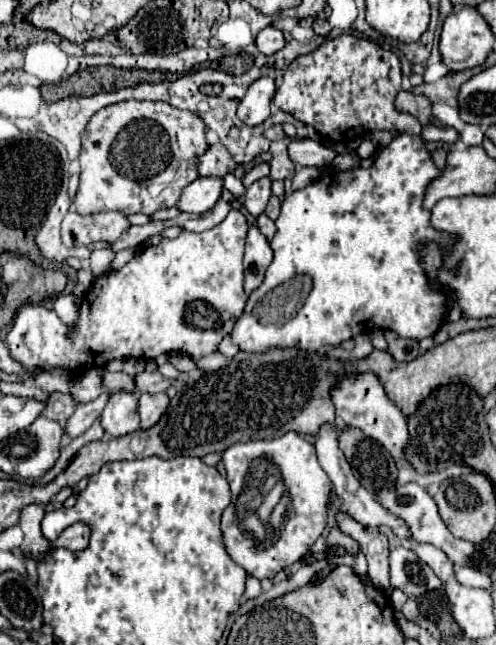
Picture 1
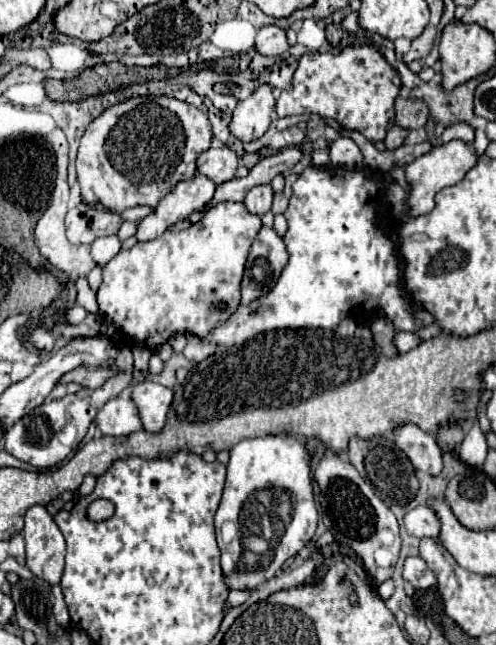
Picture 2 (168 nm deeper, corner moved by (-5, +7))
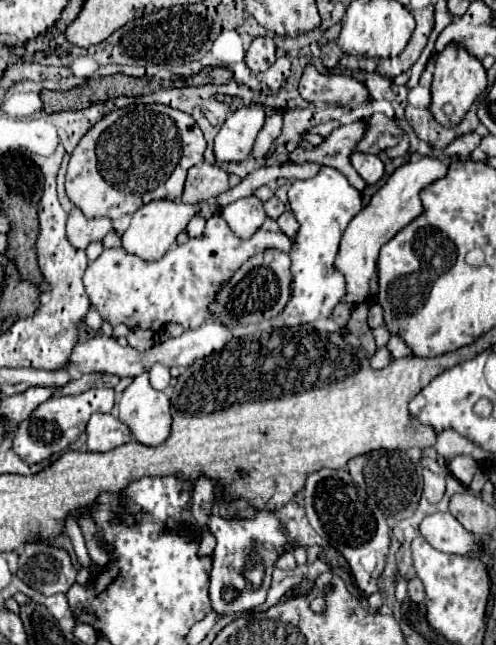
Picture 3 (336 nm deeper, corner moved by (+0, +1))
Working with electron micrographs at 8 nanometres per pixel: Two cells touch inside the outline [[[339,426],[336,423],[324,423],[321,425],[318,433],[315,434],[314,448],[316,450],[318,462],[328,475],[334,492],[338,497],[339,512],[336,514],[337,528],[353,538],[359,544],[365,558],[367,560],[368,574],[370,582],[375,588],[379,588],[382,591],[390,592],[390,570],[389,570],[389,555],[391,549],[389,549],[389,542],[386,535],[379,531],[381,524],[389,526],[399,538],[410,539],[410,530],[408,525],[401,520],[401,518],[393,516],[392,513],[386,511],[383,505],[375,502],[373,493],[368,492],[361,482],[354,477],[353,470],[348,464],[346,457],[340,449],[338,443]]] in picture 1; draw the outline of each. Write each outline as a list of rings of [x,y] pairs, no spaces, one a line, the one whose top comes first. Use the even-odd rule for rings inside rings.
[[[322,424],[318,433],[315,434],[316,441],[314,448],[316,450],[318,462],[322,470],[324,470],[326,475],[328,475],[328,478],[333,485],[334,492],[336,492],[336,496],[338,497],[339,512],[344,513],[346,518],[351,518],[358,522],[358,524],[362,524],[366,527],[375,528],[384,524],[385,526],[389,526],[389,528],[393,530],[393,533],[399,538],[410,539],[410,530],[408,525],[405,524],[401,518],[393,516],[392,513],[386,511],[383,508],[383,505],[375,502],[373,493],[368,492],[368,490],[362,486],[361,482],[354,477],[353,470],[340,449],[338,435],[338,424]]]
[[[336,514],[337,528],[353,538],[359,544],[367,560],[368,574],[370,582],[375,588],[390,592],[390,570],[389,570],[389,542],[386,535],[379,531],[378,527],[371,528],[358,524],[351,518],[346,518],[345,514]]]

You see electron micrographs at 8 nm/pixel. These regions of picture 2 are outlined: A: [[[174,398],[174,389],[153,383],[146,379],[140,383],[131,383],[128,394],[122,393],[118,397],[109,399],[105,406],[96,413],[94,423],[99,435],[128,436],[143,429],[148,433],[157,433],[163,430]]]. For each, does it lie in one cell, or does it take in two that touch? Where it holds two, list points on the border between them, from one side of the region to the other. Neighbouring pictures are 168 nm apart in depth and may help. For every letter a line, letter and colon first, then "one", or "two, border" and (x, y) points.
A: two, border (128, 394), (136, 407), (142, 428)

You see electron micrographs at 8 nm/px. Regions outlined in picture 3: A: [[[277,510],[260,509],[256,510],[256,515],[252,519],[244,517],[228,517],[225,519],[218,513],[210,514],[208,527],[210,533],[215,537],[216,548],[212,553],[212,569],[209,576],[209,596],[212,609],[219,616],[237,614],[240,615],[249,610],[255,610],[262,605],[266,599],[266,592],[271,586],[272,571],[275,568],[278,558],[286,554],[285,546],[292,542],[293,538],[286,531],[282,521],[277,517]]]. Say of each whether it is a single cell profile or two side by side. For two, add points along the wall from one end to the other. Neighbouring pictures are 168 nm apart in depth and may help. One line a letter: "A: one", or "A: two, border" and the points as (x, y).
A: one

